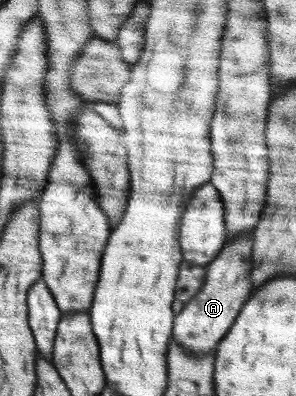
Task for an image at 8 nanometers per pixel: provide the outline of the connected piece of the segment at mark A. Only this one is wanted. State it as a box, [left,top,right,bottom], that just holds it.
[173,231,253,357]

